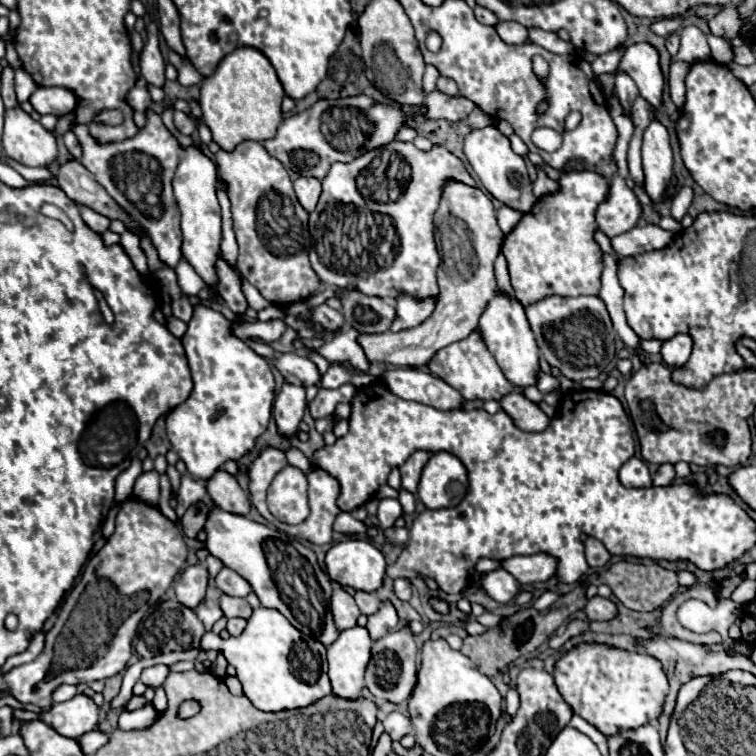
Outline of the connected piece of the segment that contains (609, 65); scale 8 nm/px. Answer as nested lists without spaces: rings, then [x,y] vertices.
[[[617,47],[617,49],[613,49],[613,51],[605,53],[605,55],[599,55],[599,57],[591,63],[593,73],[595,73],[595,75],[615,73],[617,67],[619,67],[619,61],[621,61],[621,57],[623,57],[623,51],[625,51],[625,47]]]

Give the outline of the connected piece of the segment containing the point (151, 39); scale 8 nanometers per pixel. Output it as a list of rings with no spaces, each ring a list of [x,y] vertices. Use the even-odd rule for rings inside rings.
[[[155,23],[147,25],[147,41],[139,55],[139,67],[141,75],[147,79],[147,83],[163,87],[165,83],[165,61],[161,57],[159,49],[159,29]]]

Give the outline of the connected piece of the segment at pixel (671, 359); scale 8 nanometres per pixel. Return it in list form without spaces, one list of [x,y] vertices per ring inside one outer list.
[[[677,333],[675,337],[667,339],[661,347],[663,359],[673,367],[685,365],[691,351],[693,351],[693,339],[691,339],[691,335],[685,335],[685,333]]]

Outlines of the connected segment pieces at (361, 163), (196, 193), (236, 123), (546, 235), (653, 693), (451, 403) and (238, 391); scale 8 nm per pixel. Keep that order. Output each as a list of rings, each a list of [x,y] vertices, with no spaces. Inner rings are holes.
[[[393,141],[385,147],[367,151],[365,155],[349,163],[333,163],[327,177],[323,179],[323,193],[317,203],[317,209],[309,215],[309,231],[313,239],[313,271],[325,283],[343,289],[359,289],[365,295],[377,295],[383,299],[393,299],[401,293],[411,293],[419,299],[437,295],[435,271],[441,259],[433,239],[433,213],[439,207],[441,189],[447,179],[457,179],[467,185],[475,185],[461,159],[457,159],[453,153],[445,151],[443,147],[433,147],[425,153],[419,151],[413,143],[403,141]],[[389,235],[393,235],[393,257],[383,257],[379,247]]]
[[[189,145],[181,151],[179,167],[173,177],[173,191],[181,211],[181,231],[183,231],[183,257],[187,263],[203,277],[203,281],[215,287],[215,259],[221,243],[221,207],[217,201],[219,177],[215,163],[201,151],[199,145]]]
[[[237,47],[221,59],[211,77],[203,79],[199,103],[203,109],[203,121],[213,133],[213,141],[221,149],[231,151],[245,139],[265,141],[277,133],[277,127],[283,121],[283,95],[283,85],[271,61],[255,47]]]
[[[567,171],[559,179],[559,193],[541,197],[535,207],[523,215],[517,227],[505,237],[503,253],[509,263],[511,285],[515,289],[515,297],[523,303],[535,303],[549,295],[597,295],[601,289],[601,249],[593,239],[595,225],[595,209],[607,197],[609,181],[593,171]]]
[[[577,645],[555,663],[555,683],[563,699],[577,715],[595,725],[603,735],[621,729],[635,729],[659,717],[669,691],[661,663],[635,651],[611,649],[605,645]]]
[[[413,367],[387,369],[383,371],[381,379],[393,395],[431,405],[435,409],[455,409],[463,403],[463,397],[457,389],[435,375]]]
[[[202,304],[194,306],[193,319],[189,321],[189,329],[183,335],[181,343],[187,353],[195,387],[189,399],[177,405],[167,415],[167,437],[171,441],[171,447],[187,465],[187,471],[195,477],[209,479],[227,459],[237,461],[247,451],[251,451],[255,439],[267,429],[275,399],[275,379],[267,361],[257,353],[253,353],[243,339],[237,339],[237,335],[233,335],[231,321],[223,313],[208,306]]]

